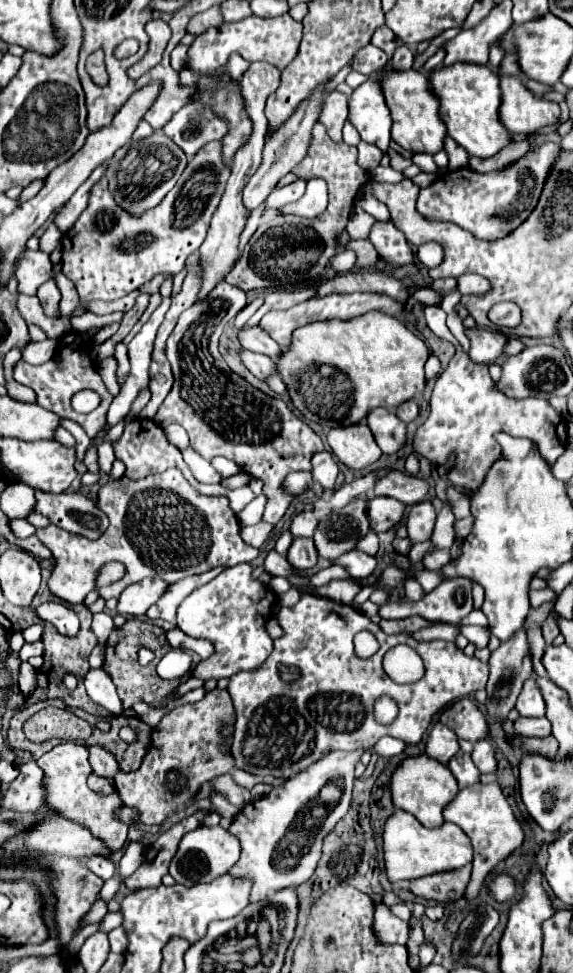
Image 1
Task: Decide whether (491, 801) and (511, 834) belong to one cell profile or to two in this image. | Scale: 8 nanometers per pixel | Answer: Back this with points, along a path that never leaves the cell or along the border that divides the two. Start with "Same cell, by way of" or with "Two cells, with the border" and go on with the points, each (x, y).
Same cell, by way of (502, 817)

